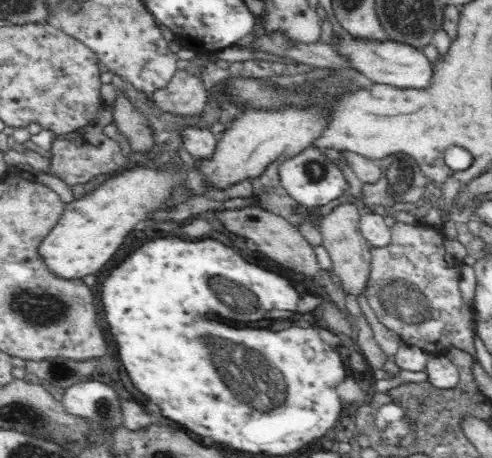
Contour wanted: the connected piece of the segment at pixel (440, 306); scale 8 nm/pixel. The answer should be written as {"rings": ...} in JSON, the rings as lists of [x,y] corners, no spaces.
{"rings":[[[397,222],[391,228],[391,242],[371,248],[371,272],[365,296],[378,320],[397,332],[400,341],[424,352],[444,355],[448,348],[460,348],[476,358],[476,332],[468,300],[460,291],[458,261],[445,246],[441,230],[424,225]]]}

